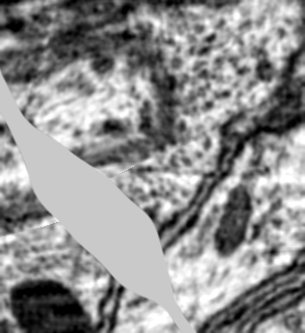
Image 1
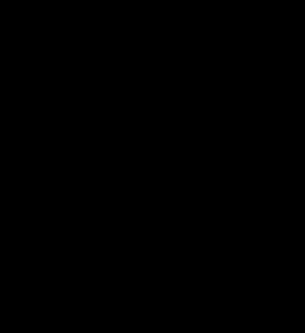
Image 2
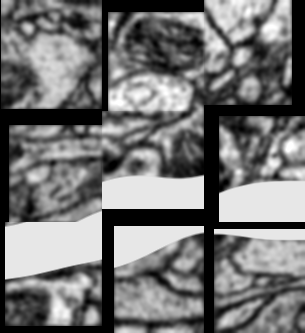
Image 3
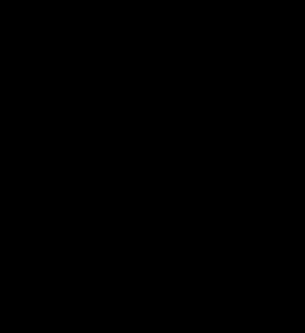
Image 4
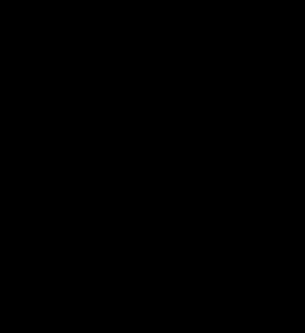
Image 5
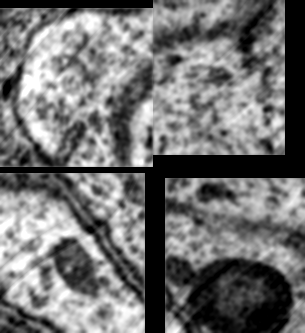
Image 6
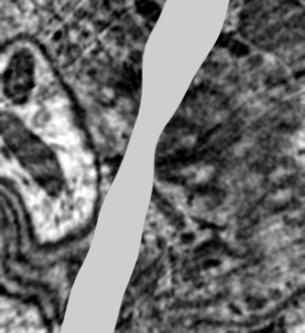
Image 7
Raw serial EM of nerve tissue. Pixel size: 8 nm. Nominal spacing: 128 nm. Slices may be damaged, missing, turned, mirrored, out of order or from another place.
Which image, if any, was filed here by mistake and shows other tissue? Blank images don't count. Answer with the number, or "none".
3

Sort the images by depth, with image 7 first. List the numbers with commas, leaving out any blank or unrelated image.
7, 1, 6

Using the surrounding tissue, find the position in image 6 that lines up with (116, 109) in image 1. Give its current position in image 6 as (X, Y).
(205, 115)

